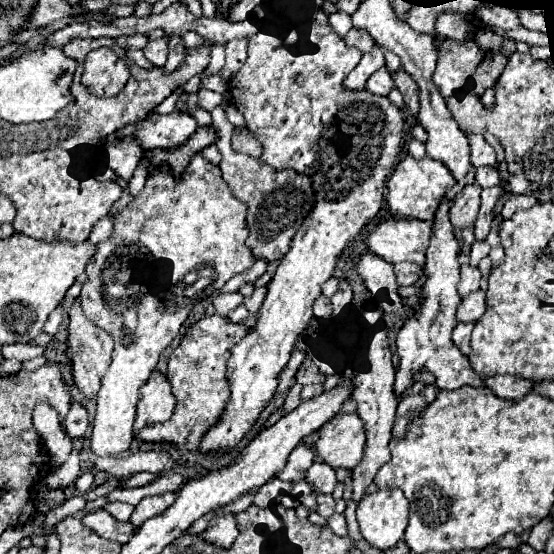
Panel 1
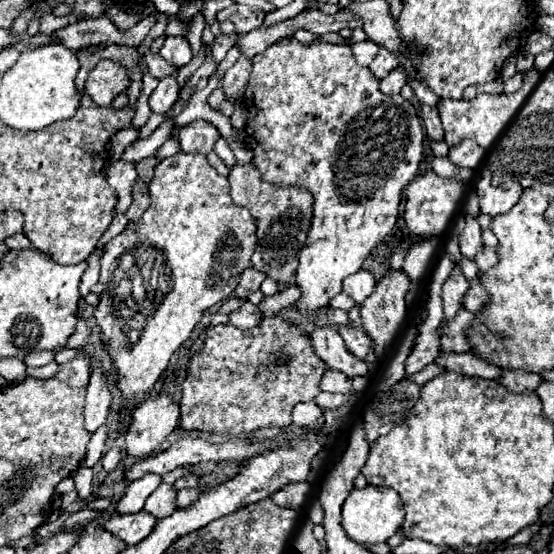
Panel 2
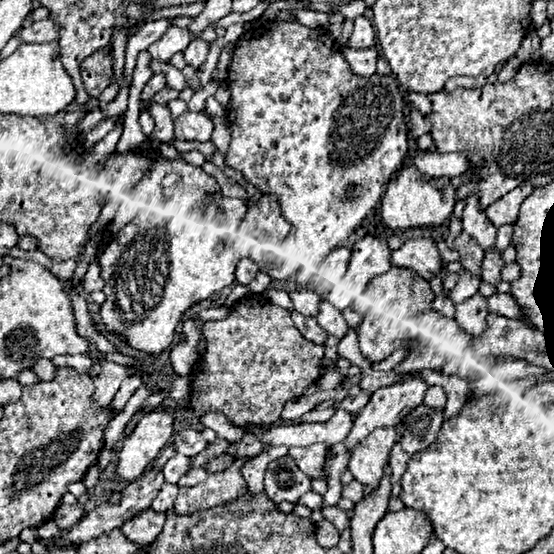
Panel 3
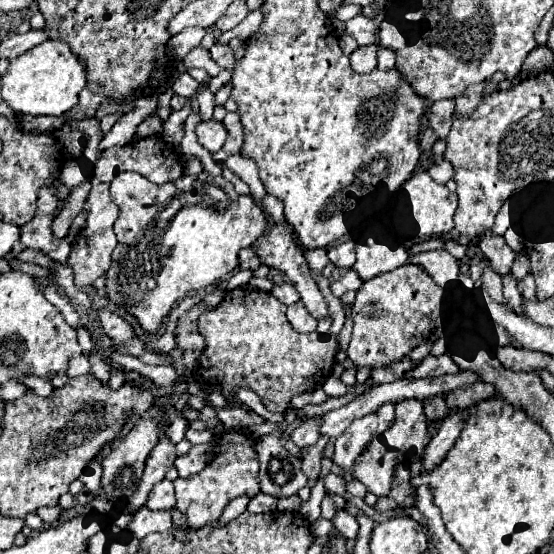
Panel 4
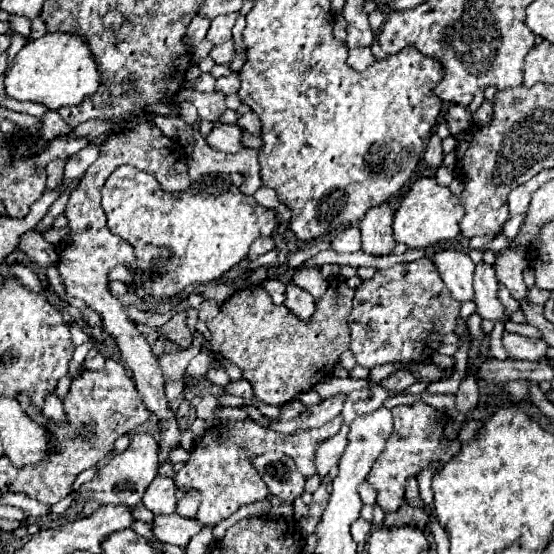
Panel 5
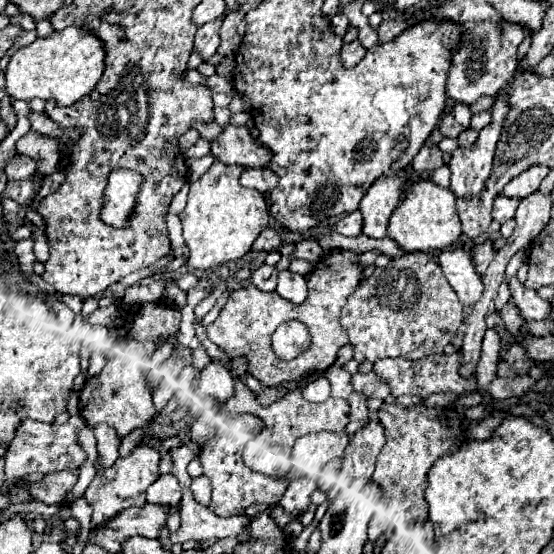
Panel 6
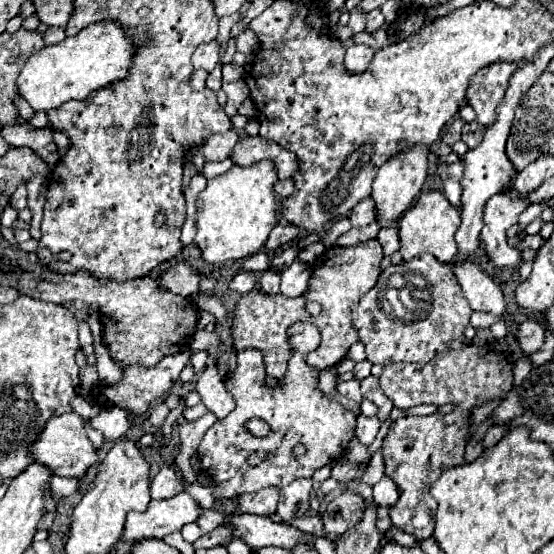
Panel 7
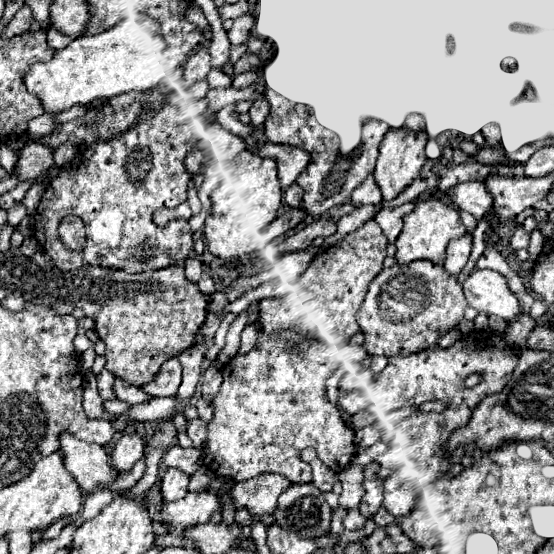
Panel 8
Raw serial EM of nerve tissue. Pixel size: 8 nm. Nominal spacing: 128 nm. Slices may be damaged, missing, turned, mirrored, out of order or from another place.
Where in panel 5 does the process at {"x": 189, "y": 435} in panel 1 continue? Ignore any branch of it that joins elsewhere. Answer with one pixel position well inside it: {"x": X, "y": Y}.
{"x": 282, "y": 358}

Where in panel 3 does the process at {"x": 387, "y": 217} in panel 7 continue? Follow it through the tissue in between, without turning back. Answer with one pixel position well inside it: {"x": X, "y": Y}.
{"x": 371, "y": 258}

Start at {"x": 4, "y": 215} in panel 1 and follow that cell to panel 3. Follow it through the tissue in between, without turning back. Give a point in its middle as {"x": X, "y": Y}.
{"x": 2, "y": 236}

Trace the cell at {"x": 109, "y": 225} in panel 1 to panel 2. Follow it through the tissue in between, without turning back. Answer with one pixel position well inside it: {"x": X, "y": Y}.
{"x": 92, "y": 276}

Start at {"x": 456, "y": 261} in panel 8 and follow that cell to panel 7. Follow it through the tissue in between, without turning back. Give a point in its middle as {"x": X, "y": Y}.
{"x": 487, "y": 171}

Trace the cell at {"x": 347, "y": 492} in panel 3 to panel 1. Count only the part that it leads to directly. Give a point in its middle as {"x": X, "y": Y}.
{"x": 321, "y": 478}

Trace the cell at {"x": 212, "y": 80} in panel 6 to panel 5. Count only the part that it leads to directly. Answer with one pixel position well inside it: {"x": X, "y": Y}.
{"x": 206, "y": 84}

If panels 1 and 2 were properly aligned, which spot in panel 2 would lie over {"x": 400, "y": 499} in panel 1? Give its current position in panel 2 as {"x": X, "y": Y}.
{"x": 380, "y": 487}

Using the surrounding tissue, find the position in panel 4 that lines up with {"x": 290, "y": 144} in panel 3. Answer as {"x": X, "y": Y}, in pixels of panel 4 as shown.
{"x": 297, "y": 147}

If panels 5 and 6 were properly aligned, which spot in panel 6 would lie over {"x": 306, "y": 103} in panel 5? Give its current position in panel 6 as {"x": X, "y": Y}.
{"x": 301, "y": 100}

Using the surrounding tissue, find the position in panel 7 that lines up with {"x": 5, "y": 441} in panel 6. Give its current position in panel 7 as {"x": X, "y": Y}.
{"x": 0, "y": 438}

